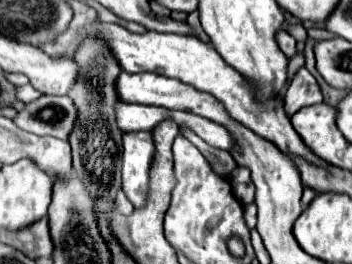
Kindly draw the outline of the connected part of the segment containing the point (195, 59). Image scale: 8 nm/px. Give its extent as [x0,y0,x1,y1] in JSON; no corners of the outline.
[76,22,326,166]

